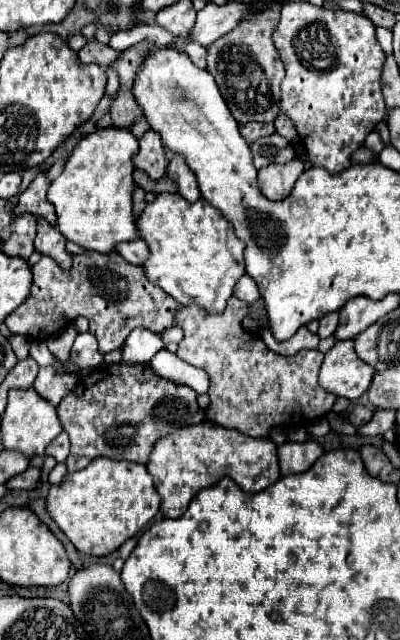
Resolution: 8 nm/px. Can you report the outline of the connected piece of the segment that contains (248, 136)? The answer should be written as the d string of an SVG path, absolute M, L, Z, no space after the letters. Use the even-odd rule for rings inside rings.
M246 123L240 127L240 133L242 137L252 143L256 141L258 137L264 137L264 135L272 135L274 133L274 125L272 123Z

